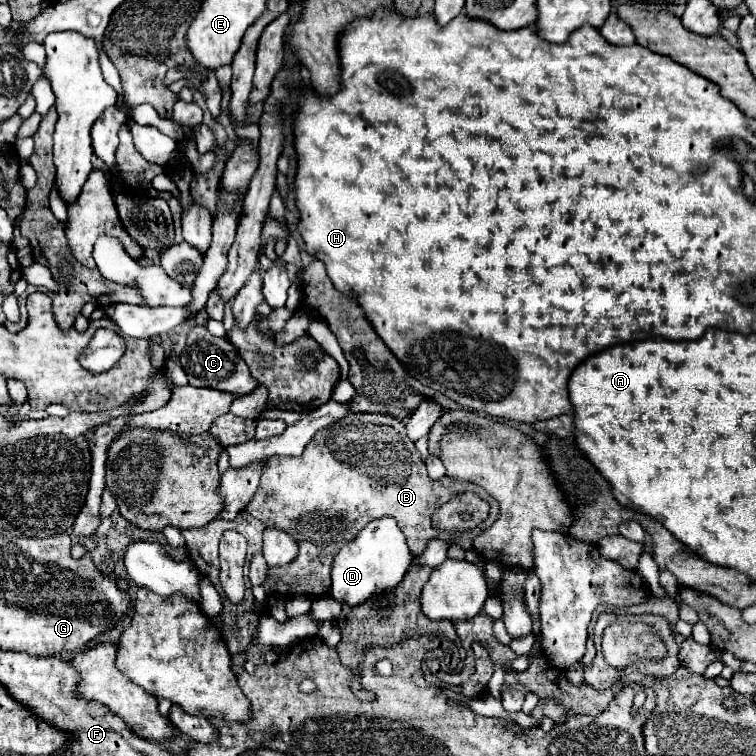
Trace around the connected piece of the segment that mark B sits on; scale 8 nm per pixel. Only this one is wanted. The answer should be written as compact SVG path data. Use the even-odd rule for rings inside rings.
M354 413L352 417L344 417L344 421L320 429L298 457L270 457L268 465L264 467L260 487L244 511L260 519L266 527L282 529L295 537L300 543L299 553L292 565L268 569L262 585L266 591L266 601L256 601L252 611L242 615L238 631L224 635L228 651L236 655L252 643L258 621L266 613L268 601L274 595L320 597L328 593L330 565L336 553L342 545L352 541L360 529L372 521L372 517L394 517L406 535L412 555L420 555L430 539L455 542L463 550L473 548L473 541L480 531L490 527L498 518L499 505L496 501L490 505L488 518L476 529L448 535L430 525L436 505L440 507L444 501L456 495L458 489L472 491L472 487L478 485L456 483L448 476L432 481L426 475L426 465L420 459L418 449L406 435L404 423L382 413ZM320 519L330 523L320 523ZM284 577L288 577L288 581L284 581Z

